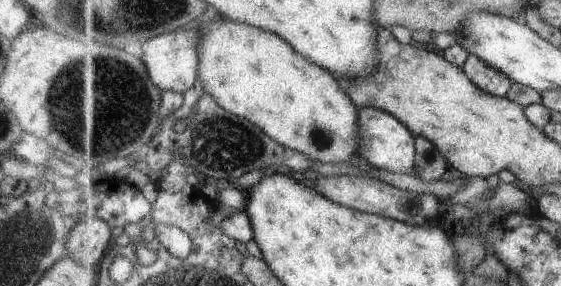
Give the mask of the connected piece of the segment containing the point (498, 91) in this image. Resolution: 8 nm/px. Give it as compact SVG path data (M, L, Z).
M471 55L464 69L475 84L495 96L507 97L508 90L515 84L504 72L494 66L487 65L477 55Z

